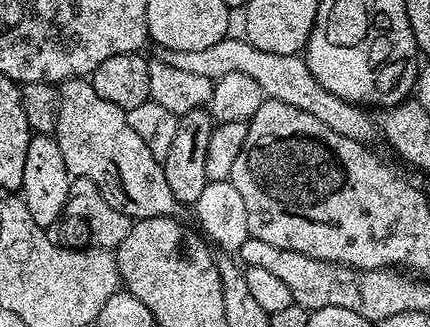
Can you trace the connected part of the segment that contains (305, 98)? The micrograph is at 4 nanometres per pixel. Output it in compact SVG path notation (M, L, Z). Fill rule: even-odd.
M226 35L219 43L214 43L203 51L171 51L162 45L156 46L156 60L170 64L182 71L203 75L212 81L218 81L223 75L229 75L231 71L239 71L243 75L251 75L266 93L268 98L287 103L297 107L301 111L307 111L309 115L322 120L341 135L347 135L347 131L359 131L367 129L367 125L374 124L374 120L364 114L364 108L354 102L339 99L319 83L310 71L304 58L298 54L275 55L273 52L259 51L248 39L240 36Z

